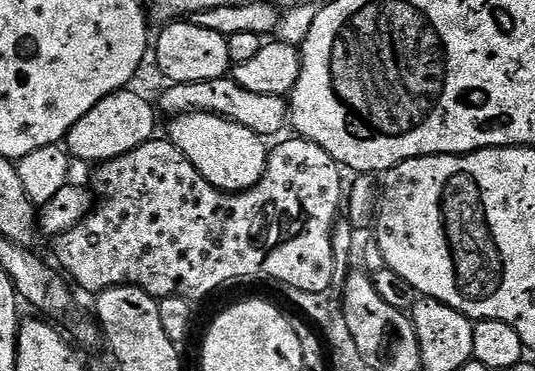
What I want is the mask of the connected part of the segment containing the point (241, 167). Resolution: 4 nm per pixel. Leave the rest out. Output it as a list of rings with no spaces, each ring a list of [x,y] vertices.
[[[184,113],[169,124],[169,141],[189,159],[196,171],[200,171],[200,175],[204,175],[204,179],[208,179],[208,183],[212,183],[212,187],[226,193],[244,193],[260,183],[266,170],[268,145],[263,138],[248,131],[248,127],[214,113]]]

